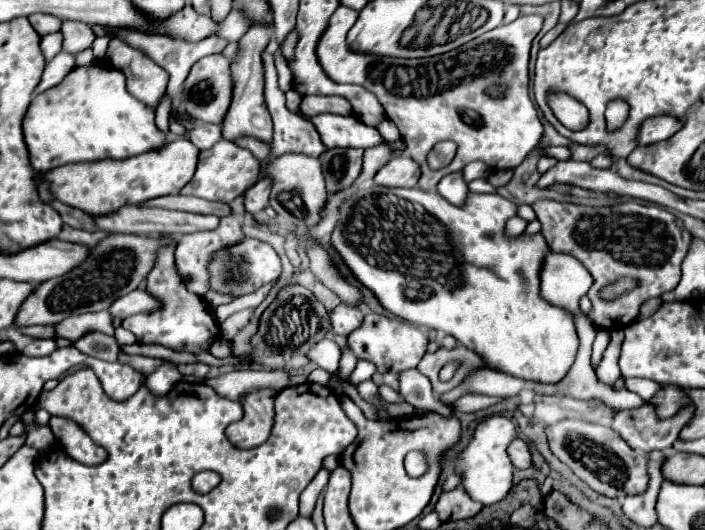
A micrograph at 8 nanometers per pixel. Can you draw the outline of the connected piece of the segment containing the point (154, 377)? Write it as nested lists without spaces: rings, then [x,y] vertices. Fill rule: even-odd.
[[[162,362],[146,380],[146,386],[150,388],[150,392],[162,396],[166,394],[176,382],[182,380],[182,374],[178,372],[178,366],[172,362]]]

